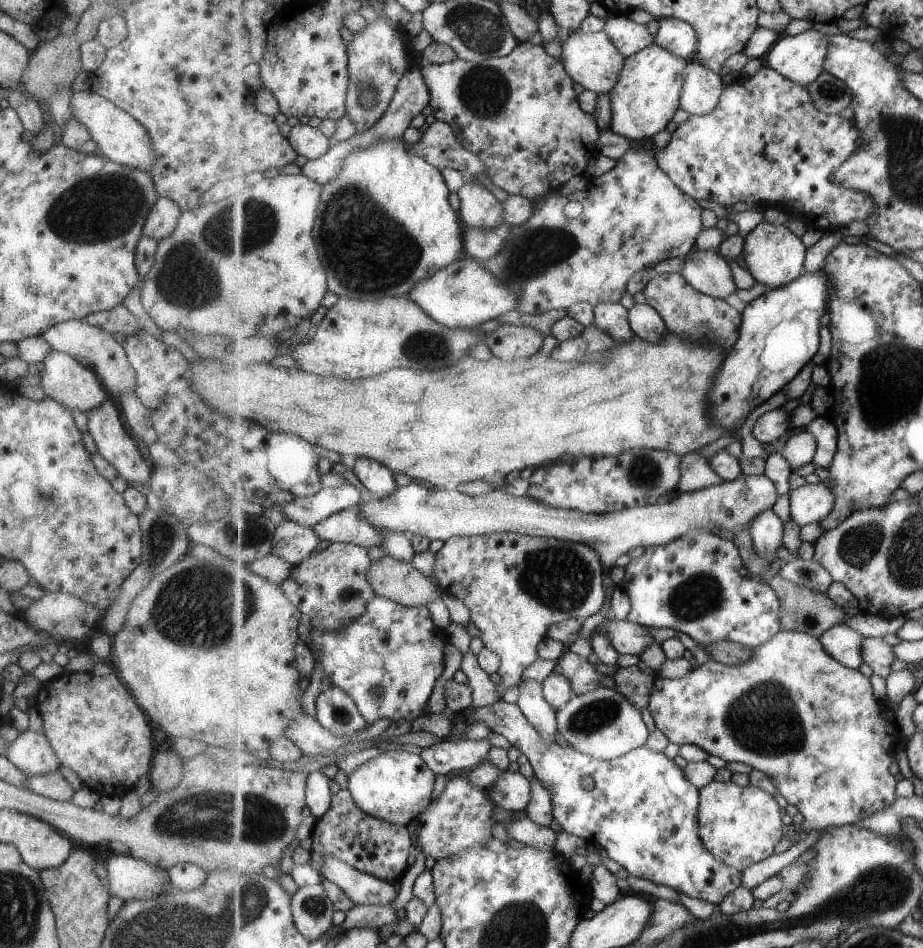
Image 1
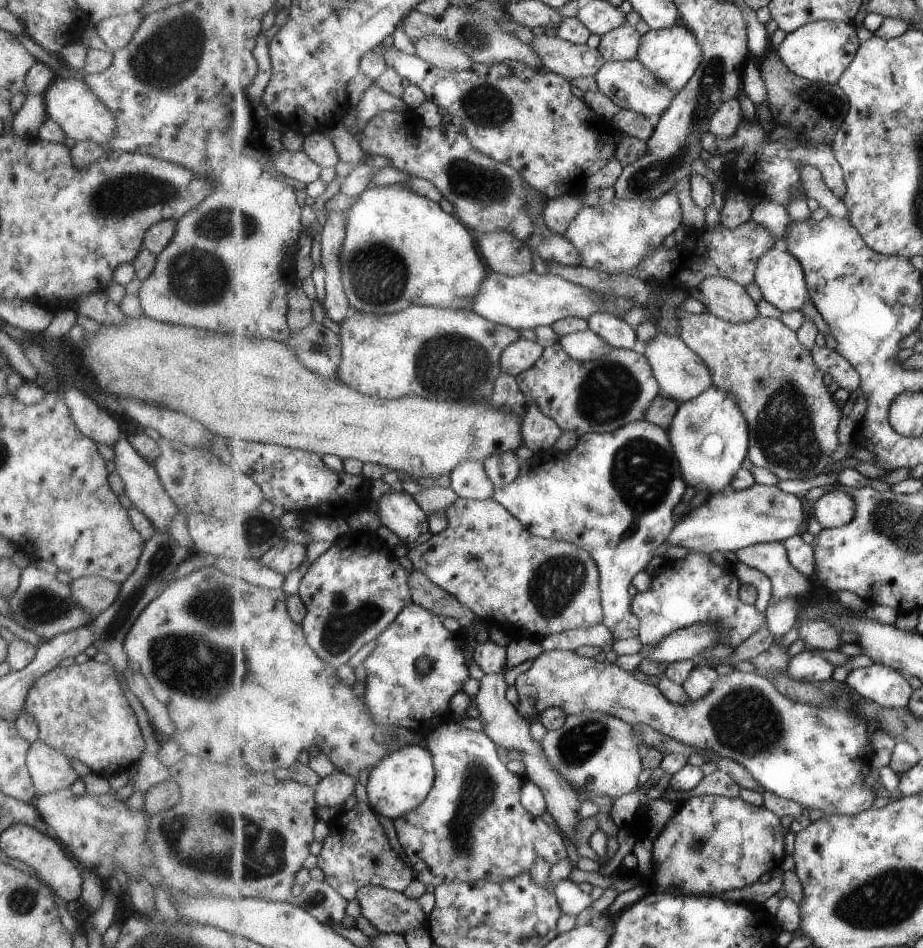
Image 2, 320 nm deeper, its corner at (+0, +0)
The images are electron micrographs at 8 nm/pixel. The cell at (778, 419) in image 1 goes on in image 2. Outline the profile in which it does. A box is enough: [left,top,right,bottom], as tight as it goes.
[679,312,844,480]

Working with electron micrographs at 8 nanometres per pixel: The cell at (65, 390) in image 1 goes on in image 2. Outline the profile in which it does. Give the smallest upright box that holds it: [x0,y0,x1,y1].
[62,388,121,447]

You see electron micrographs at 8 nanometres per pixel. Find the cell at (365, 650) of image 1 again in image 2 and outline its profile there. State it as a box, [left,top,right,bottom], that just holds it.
[363,602,470,736]

